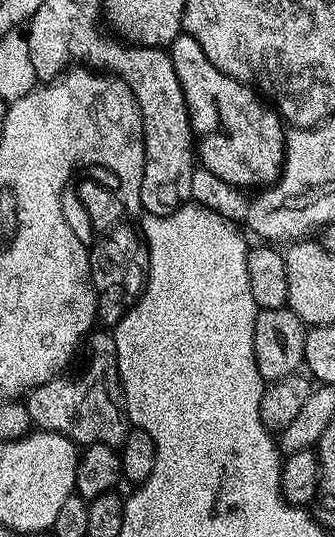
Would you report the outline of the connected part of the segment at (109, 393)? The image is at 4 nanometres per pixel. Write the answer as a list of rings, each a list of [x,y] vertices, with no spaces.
[[[89,333],[86,339],[88,359],[84,362],[81,374],[73,378],[57,376],[46,384],[35,386],[33,390],[27,391],[23,404],[35,429],[66,436],[80,448],[94,444],[119,448],[126,440],[130,423],[124,413],[124,394],[120,390],[118,348],[111,333],[96,333]]]

